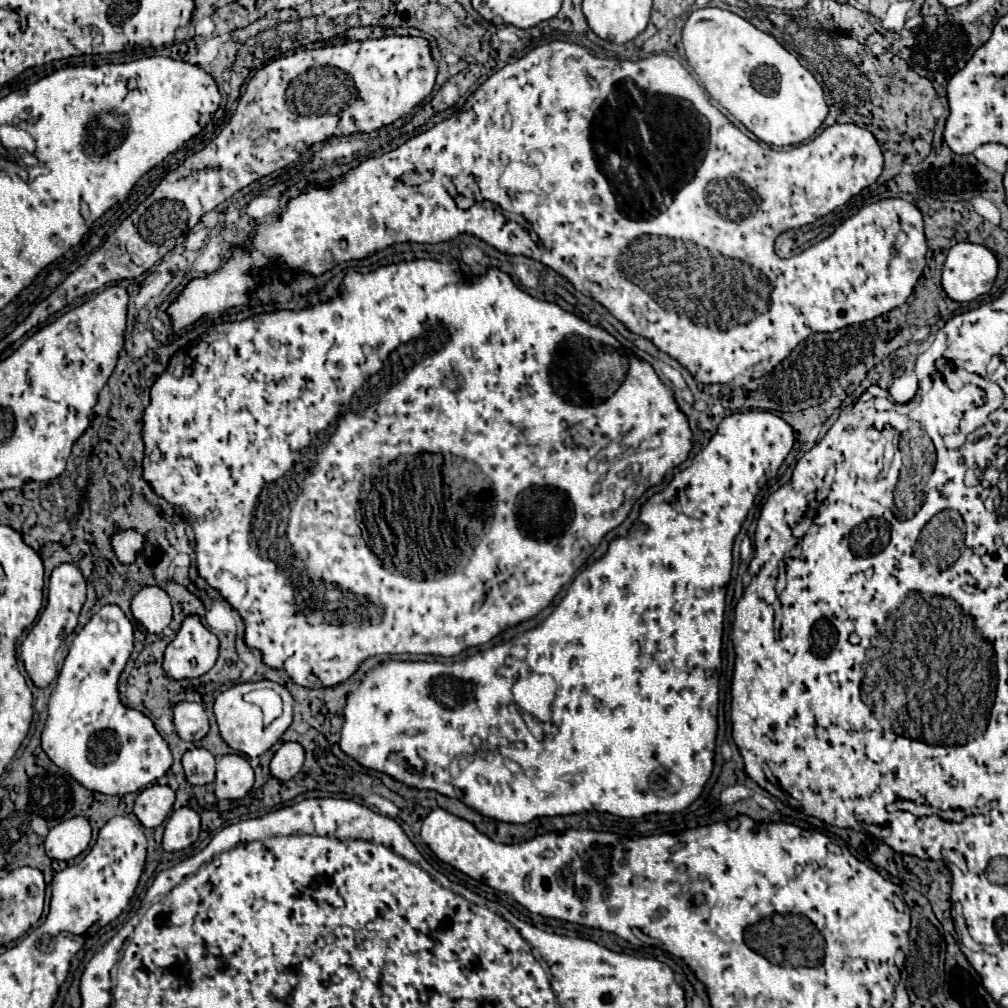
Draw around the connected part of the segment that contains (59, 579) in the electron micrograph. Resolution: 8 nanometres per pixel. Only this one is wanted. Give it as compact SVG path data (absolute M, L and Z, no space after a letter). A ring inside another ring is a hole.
M59 564L49 578L49 594L47 594L47 606L41 614L41 618L37 620L37 624L29 630L29 634L25 636L23 644L21 644L21 660L23 666L29 674L29 678L33 680L35 686L39 688L47 688L55 676L57 676L57 664L55 664L55 652L61 646L63 636L67 636L75 630L77 626L77 618L79 618L79 610L85 602L85 578L81 574L81 570L73 564Z

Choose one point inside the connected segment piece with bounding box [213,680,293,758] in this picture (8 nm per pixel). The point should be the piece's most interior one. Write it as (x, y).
(240, 725)

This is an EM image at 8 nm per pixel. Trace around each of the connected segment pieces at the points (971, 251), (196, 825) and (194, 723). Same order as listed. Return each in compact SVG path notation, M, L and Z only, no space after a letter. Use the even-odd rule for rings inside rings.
M973 242L955 244L943 264L943 290L951 300L969 302L991 290L997 276L995 254Z
M183 806L175 810L165 826L163 848L167 852L175 852L191 846L199 836L199 828L201 828L201 818L193 808Z
M179 702L175 708L175 730L181 740L199 742L209 732L209 720L201 704L195 702Z

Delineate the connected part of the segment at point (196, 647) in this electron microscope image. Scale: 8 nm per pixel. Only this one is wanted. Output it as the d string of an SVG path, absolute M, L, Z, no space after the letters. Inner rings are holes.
M187 616L181 632L165 650L163 666L173 680L197 678L213 668L217 654L217 636L199 622L199 616Z

